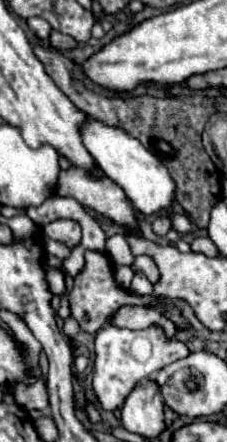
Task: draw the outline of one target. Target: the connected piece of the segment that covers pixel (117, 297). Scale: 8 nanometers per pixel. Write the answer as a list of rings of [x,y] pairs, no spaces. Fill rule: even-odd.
[[[85,252],[85,268],[81,270],[81,274],[75,278],[73,282],[73,290],[69,292],[69,304],[71,304],[71,316],[79,320],[81,330],[85,332],[97,332],[101,326],[105,326],[105,322],[111,320],[111,316],[125,304],[151,304],[153,296],[137,296],[131,294],[127,290],[117,288],[115,280],[113,280],[113,262],[109,260],[109,256],[101,254],[101,252]]]

